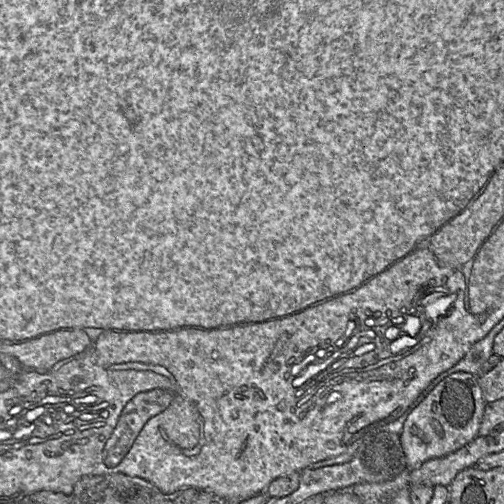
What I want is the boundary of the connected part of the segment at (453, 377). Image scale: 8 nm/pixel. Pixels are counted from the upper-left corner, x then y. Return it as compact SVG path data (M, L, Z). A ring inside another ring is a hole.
M454 372L441 380L409 413L403 424L400 442L407 469L446 456L478 436L486 401L478 377L468 372Z

